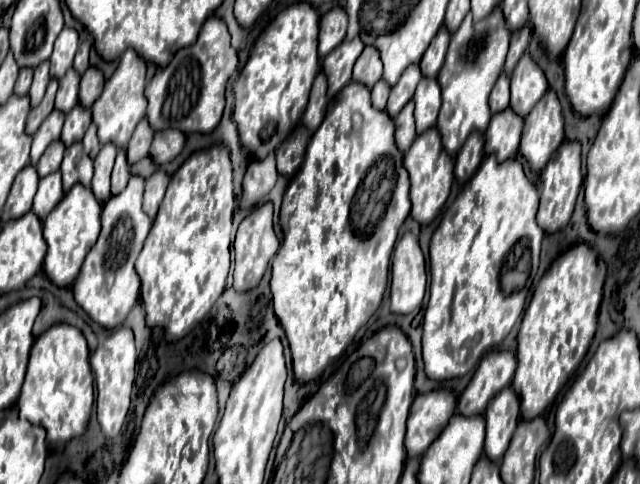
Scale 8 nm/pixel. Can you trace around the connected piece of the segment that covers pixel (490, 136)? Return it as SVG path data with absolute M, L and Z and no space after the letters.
M503 110L495 114L485 132L485 154L495 154L499 162L513 158L519 150L523 118L513 114L513 110Z

